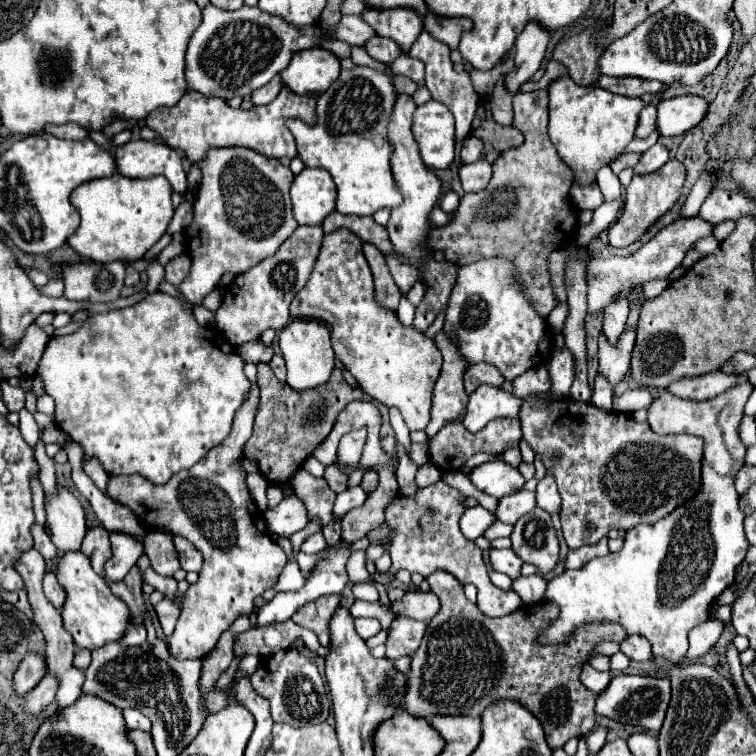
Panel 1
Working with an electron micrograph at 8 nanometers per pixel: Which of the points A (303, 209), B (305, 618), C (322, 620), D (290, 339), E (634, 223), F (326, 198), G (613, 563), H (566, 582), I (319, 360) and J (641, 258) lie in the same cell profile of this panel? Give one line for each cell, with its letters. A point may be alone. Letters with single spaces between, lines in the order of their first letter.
A F
B C
D I
E
G H
J

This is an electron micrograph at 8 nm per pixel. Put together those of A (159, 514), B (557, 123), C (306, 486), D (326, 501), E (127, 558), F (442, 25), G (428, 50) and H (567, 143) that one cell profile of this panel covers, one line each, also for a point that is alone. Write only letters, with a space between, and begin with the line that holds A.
A
B H
C D
E
F
G

